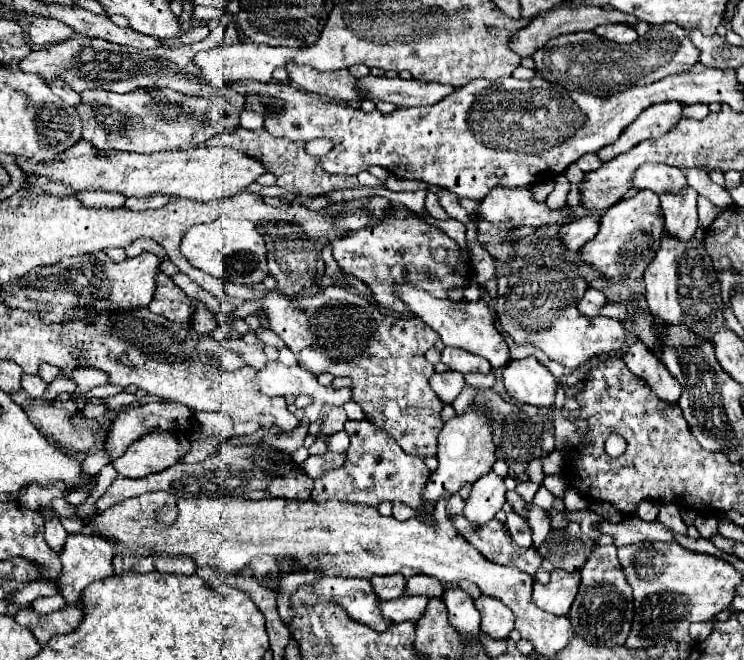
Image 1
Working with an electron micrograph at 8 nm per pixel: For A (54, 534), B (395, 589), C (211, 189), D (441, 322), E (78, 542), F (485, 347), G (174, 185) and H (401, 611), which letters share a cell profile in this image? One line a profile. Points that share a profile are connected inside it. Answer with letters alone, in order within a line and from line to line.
A
B
C G
D F
E
H

